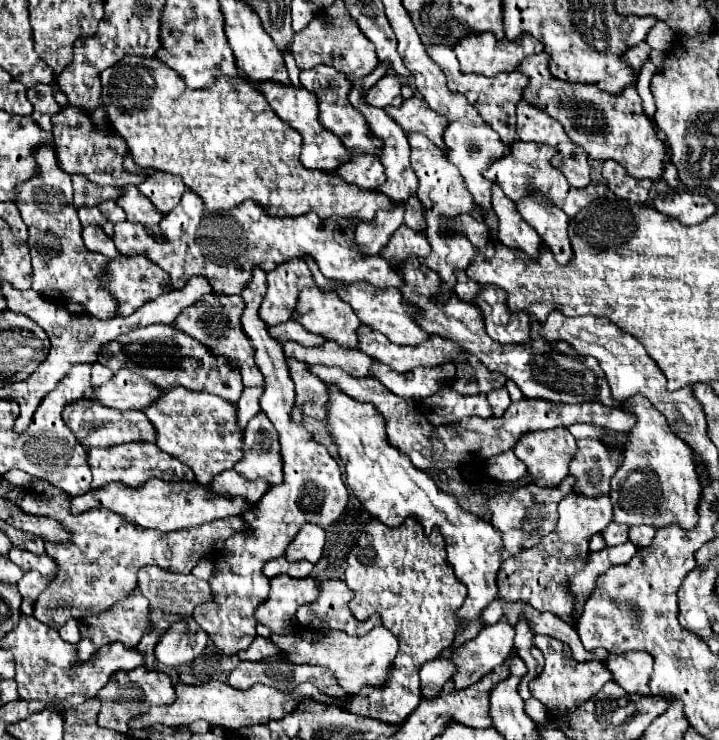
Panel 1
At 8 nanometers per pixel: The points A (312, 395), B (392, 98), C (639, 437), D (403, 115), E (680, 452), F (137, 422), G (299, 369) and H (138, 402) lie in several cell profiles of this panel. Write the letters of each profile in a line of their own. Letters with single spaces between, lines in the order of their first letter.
A G
B
C E
D
F
H

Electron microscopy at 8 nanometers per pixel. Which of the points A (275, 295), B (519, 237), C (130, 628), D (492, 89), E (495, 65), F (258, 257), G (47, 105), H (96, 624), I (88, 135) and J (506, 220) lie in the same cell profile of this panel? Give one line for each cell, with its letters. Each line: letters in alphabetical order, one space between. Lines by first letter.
A
B J
C H
D
E
F
G
I

